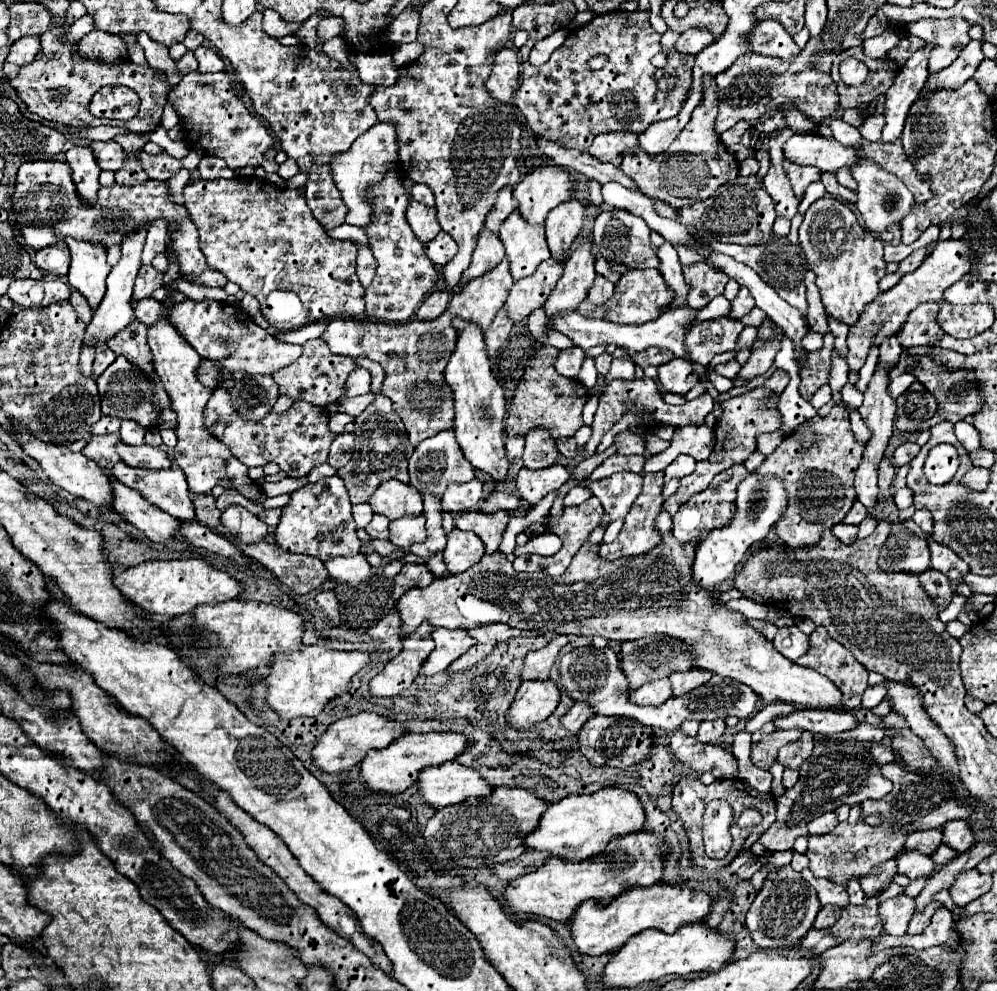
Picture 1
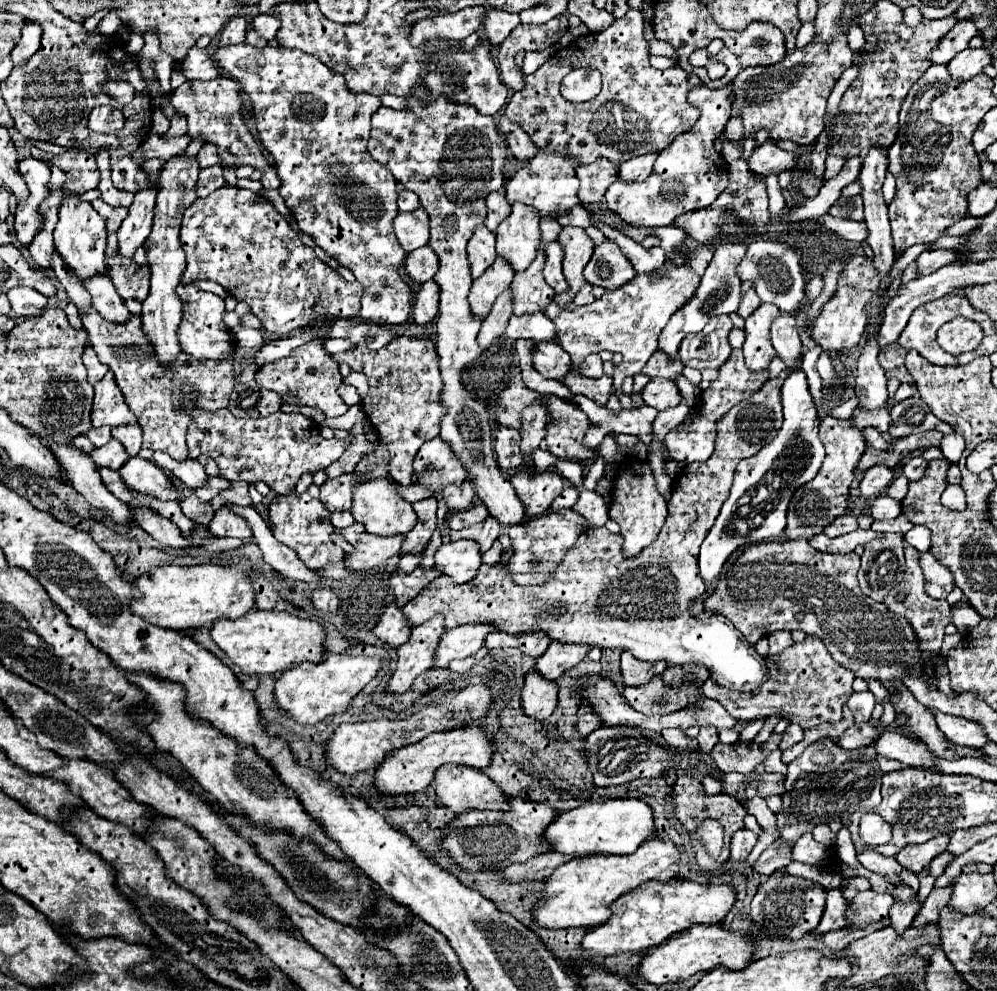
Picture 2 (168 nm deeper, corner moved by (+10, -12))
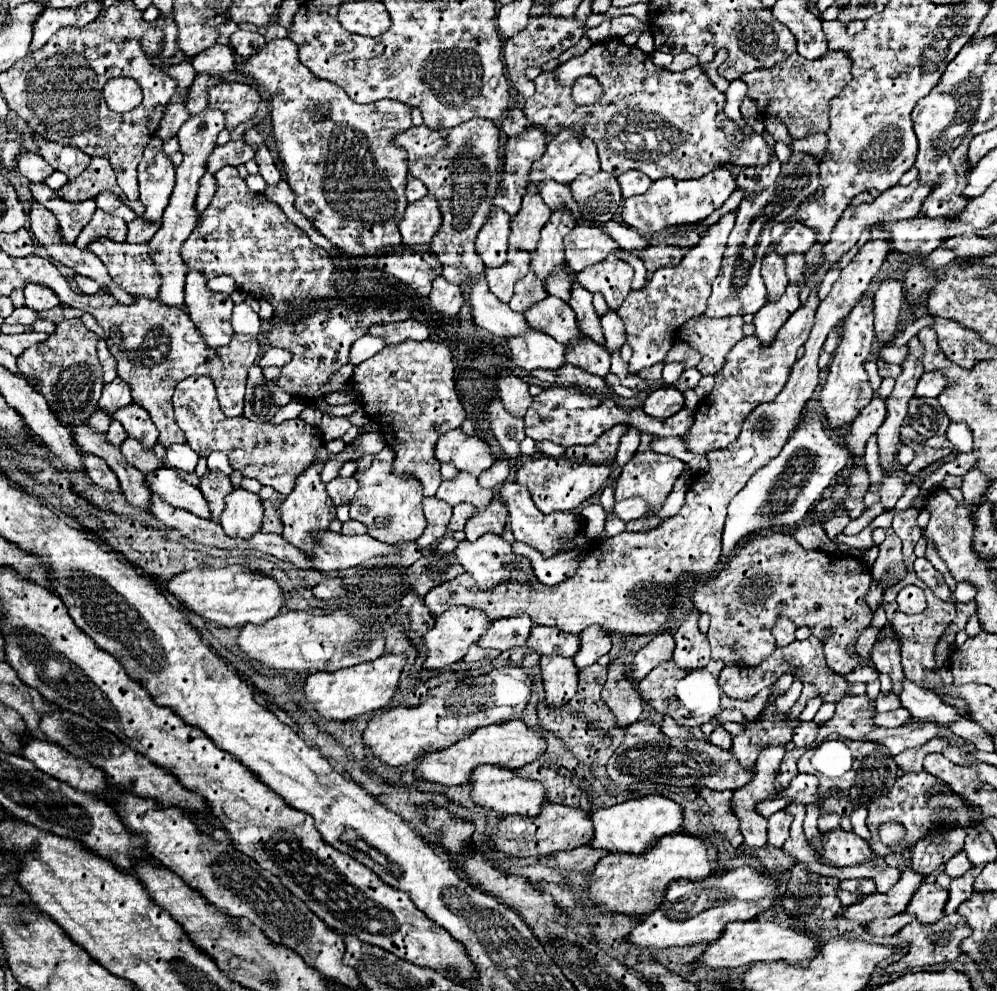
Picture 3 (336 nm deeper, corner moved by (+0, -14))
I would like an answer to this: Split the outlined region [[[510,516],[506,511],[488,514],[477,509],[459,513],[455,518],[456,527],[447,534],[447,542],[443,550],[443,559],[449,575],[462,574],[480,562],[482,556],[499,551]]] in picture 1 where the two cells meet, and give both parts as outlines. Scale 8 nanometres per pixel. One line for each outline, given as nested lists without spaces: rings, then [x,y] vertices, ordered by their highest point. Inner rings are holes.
[[[474,509],[459,513],[455,528],[476,534],[482,539],[485,555],[489,555],[499,551],[510,516],[506,511],[488,514]]]
[[[454,528],[447,534],[443,559],[448,567],[449,575],[462,574],[471,566],[480,562],[485,555],[485,548],[481,538],[469,531]]]

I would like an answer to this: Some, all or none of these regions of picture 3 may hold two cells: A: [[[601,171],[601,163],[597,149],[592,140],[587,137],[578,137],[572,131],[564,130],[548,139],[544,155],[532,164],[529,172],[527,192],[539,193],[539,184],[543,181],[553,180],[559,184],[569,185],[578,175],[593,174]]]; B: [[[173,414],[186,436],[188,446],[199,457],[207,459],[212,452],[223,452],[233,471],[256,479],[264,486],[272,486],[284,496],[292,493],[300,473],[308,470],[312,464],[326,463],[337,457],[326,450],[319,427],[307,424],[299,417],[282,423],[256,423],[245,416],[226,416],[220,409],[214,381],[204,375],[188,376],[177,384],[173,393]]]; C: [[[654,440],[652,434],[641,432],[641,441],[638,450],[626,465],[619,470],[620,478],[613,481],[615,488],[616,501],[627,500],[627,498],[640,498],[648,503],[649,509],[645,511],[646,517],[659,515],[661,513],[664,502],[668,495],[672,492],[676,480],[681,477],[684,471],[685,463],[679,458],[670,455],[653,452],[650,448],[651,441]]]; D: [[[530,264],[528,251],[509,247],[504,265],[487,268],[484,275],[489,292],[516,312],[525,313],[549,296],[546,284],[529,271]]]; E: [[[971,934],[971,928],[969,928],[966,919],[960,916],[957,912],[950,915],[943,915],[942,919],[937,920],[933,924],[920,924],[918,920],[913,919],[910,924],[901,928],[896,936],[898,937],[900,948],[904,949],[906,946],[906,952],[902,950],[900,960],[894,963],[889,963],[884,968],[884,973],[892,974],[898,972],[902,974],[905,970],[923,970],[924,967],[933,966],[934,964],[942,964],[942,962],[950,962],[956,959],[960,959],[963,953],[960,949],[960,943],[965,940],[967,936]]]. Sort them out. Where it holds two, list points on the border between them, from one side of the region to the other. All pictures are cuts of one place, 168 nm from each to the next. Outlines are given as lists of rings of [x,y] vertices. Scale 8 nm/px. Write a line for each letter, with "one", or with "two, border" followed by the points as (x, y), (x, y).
A: one
B: one
C: one
D: two, border (528, 270), (514, 285), (509, 303)
E: one

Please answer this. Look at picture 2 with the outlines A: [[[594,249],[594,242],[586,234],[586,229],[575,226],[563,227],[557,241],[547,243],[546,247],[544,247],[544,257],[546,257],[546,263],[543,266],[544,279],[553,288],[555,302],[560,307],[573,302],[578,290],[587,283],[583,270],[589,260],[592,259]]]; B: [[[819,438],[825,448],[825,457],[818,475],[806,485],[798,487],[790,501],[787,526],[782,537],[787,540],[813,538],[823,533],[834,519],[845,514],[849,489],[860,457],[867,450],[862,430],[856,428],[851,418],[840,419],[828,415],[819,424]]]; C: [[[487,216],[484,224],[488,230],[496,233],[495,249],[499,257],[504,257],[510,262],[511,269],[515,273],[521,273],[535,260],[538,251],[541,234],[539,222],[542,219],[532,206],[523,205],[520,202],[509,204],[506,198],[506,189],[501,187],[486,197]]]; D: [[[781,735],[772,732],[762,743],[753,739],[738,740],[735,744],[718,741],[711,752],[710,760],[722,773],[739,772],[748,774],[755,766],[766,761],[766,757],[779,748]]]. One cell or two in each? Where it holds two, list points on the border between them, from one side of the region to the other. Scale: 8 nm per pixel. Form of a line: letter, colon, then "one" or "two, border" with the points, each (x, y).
A: two, border (557, 241), (563, 252), (562, 272), (568, 288), (555, 295)
B: one
C: two, border (511, 205), (509, 214), (497, 226), (495, 231)
D: one

